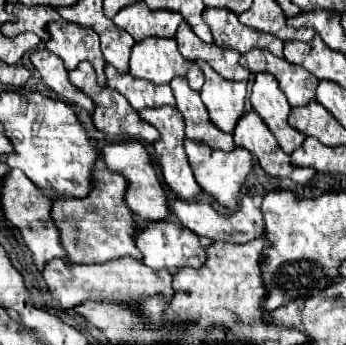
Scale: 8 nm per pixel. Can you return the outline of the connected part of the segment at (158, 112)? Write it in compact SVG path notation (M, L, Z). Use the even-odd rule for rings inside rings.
M162 106L162 108L144 108L140 112L140 118L146 120L148 124L152 124L158 132L160 132L160 138L156 140L154 148L156 148L156 154L160 156L158 162L160 162L160 168L162 168L162 176L166 180L166 184L170 186L170 190L174 194L178 194L180 198L184 200L190 200L194 198L196 194L202 192L200 184L194 180L194 174L192 174L192 168L188 164L188 158L184 154L184 120L182 120L182 114L176 110L176 108L170 108L170 106Z

